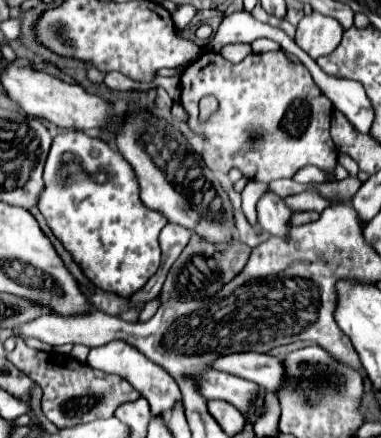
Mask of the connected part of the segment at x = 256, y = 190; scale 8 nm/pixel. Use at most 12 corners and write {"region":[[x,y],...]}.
{"region":[[247,181],[243,213],[251,225],[257,223],[255,205],[267,191],[259,181]]}

